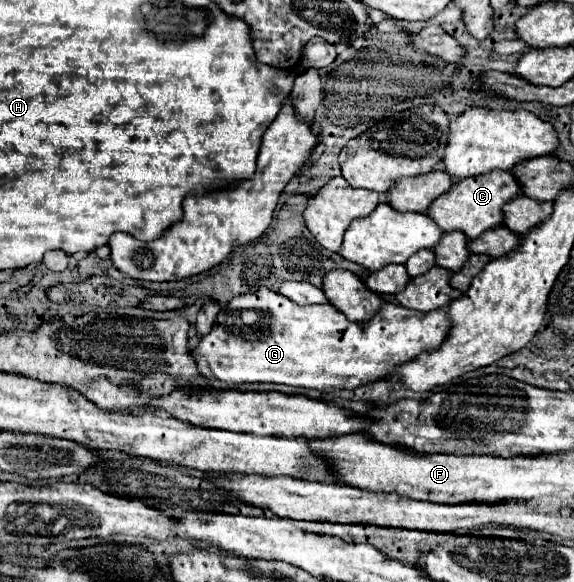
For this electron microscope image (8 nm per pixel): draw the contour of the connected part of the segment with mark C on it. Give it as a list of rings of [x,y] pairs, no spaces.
[[[497,170],[497,172],[489,172],[485,176],[471,176],[471,178],[459,180],[453,186],[453,190],[449,190],[443,196],[439,196],[429,206],[427,214],[445,232],[461,230],[469,238],[479,238],[483,232],[503,226],[503,218],[505,218],[503,216],[503,206],[507,202],[511,202],[515,196],[519,196],[519,194],[521,194],[521,184],[517,182],[515,174],[513,172],[505,172],[505,170]]]

